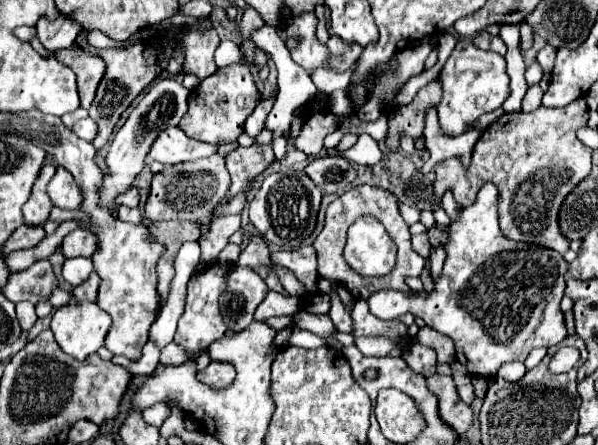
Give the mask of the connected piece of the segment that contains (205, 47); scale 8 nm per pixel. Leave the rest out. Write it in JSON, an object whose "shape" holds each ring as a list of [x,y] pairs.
{"shape":[[[205,21],[203,25],[207,27],[205,33],[187,33],[183,37],[183,45],[185,45],[183,71],[191,71],[199,79],[205,79],[207,75],[217,71],[217,65],[213,61],[213,53],[221,43],[211,21]]]}

